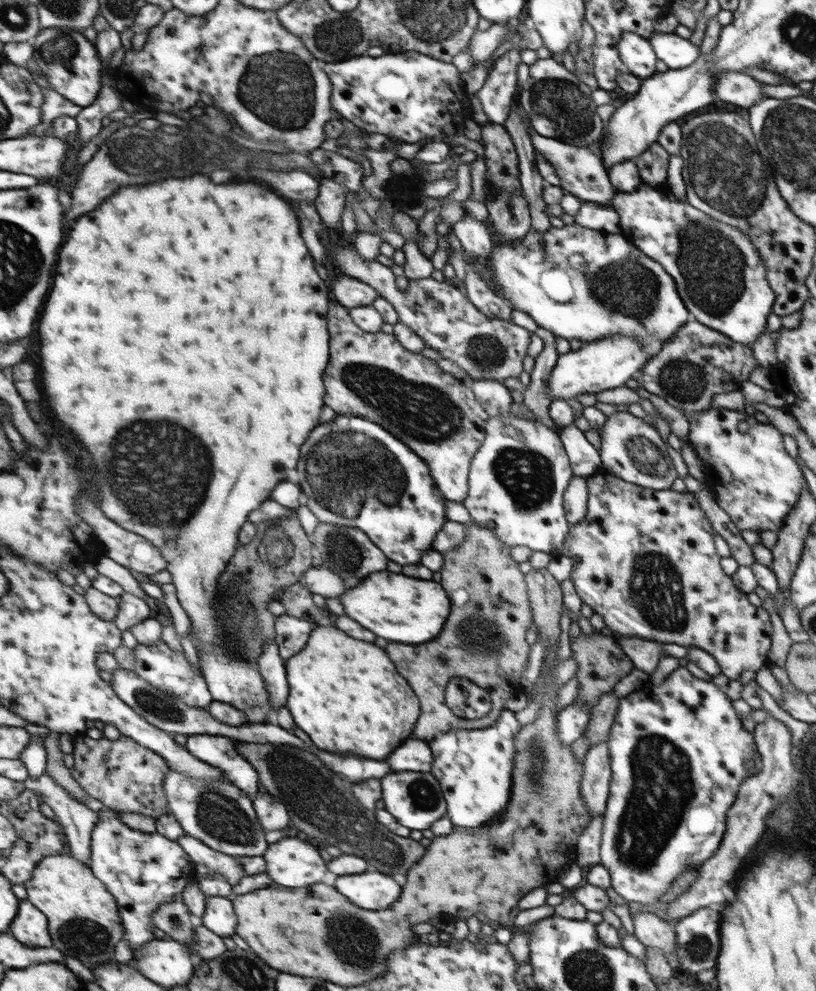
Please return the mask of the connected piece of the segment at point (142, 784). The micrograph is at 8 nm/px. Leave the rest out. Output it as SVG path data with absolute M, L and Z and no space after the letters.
M80 734L74 738L73 745L71 772L89 796L119 813L137 813L158 820L169 812L164 782L170 773L170 765L157 751L124 734L116 740L105 737L94 740Z

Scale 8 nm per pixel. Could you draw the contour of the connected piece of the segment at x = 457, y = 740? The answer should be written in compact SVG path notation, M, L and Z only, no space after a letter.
M513 711L510 712L501 712L501 722L497 722L497 724L492 724L488 726L488 728L481 729L459 729L459 730L451 730L449 732L439 733L439 736L431 742L431 746L433 746L432 750L434 752L434 757L437 758L437 762L434 762L432 773L439 779L441 783L442 789L444 790L444 795L446 802L448 803L448 815L449 818L453 821L455 826L464 826L465 828L473 828L480 830L481 826L485 827L485 825L489 825L489 822L492 822L496 816L500 816L500 814L505 811L505 807L507 807L507 803L509 803L510 790L512 785L511 775L514 770L514 738L515 735L519 732L519 722L515 720L515 716L513 716Z

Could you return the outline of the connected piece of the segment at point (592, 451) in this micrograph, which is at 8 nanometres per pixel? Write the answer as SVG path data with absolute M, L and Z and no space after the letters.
M571 424L560 428L558 437L570 462L572 476L588 478L601 471L602 462L598 451L577 426Z

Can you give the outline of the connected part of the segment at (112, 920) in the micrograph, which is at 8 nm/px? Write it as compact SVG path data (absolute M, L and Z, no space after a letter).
M69 853L59 854L45 856L33 876L24 884L27 899L48 916L55 948L77 958L89 969L113 961L117 944L124 941L124 918L116 896L93 869Z

